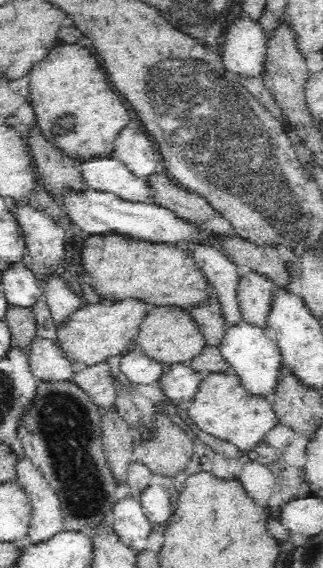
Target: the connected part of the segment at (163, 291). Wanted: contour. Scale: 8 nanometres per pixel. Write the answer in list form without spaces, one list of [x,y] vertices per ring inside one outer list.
[[[105,233],[85,239],[81,257],[83,269],[92,279],[92,288],[104,302],[139,297],[139,301],[151,301],[153,306],[173,305],[187,310],[203,302],[210,293],[211,285],[202,269],[181,245]]]

